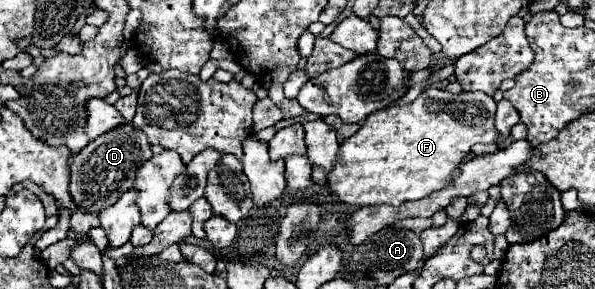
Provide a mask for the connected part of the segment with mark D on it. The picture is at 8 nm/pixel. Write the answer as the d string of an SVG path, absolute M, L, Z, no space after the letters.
M123 124L105 136L91 140L71 162L71 180L69 192L75 206L83 212L103 212L105 208L113 206L119 196L133 188L133 176L137 174L139 164L149 160L151 146L147 144L147 136L137 132L133 124Z

